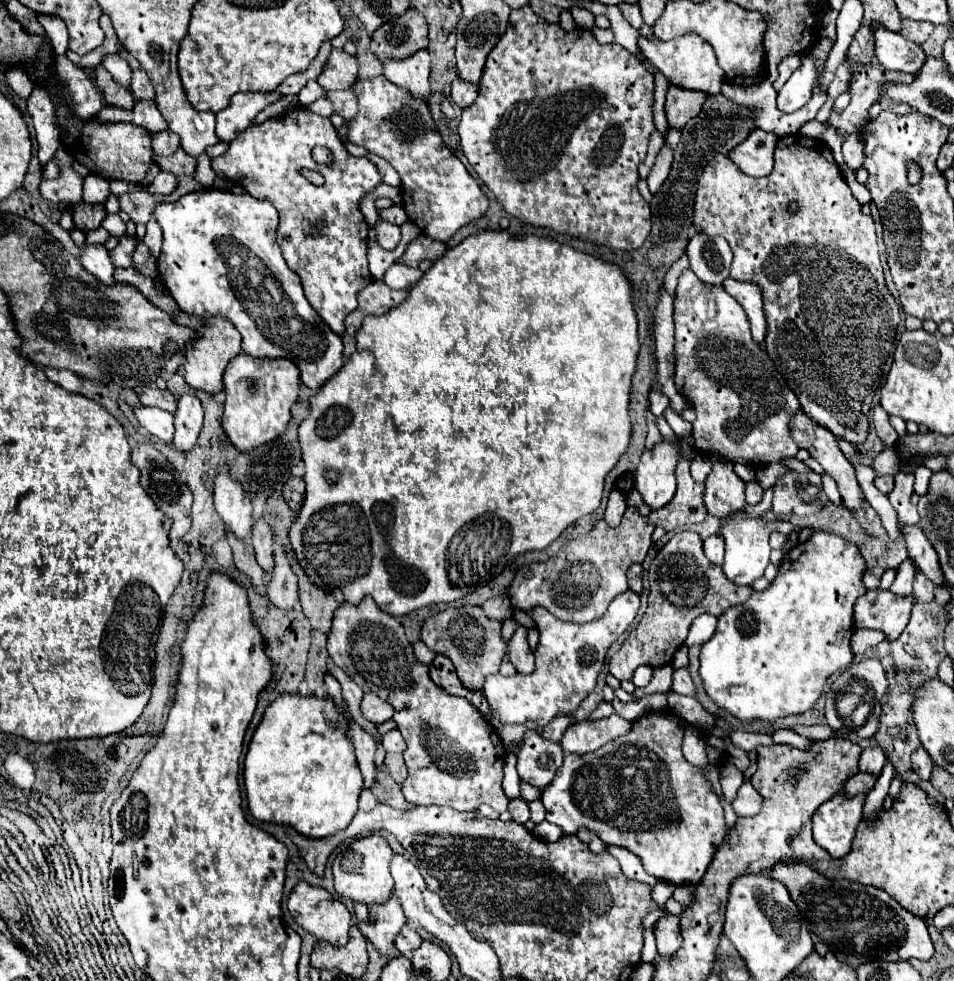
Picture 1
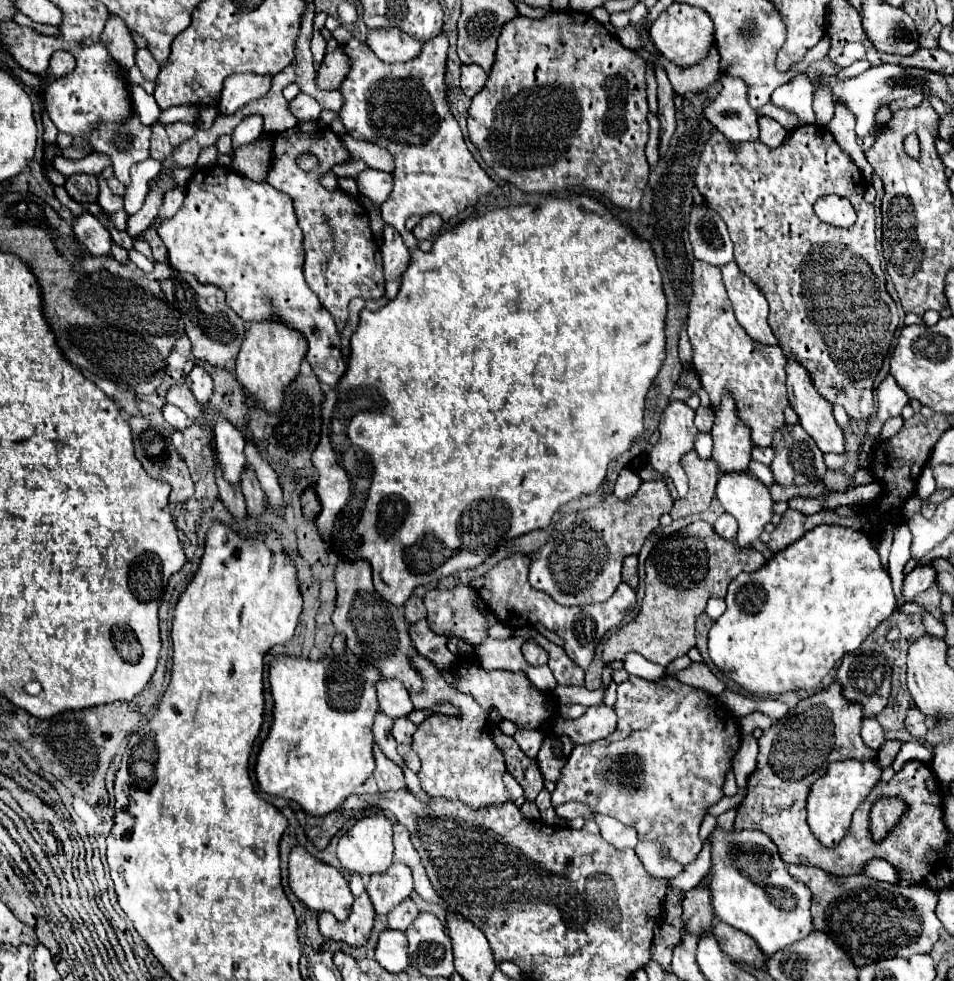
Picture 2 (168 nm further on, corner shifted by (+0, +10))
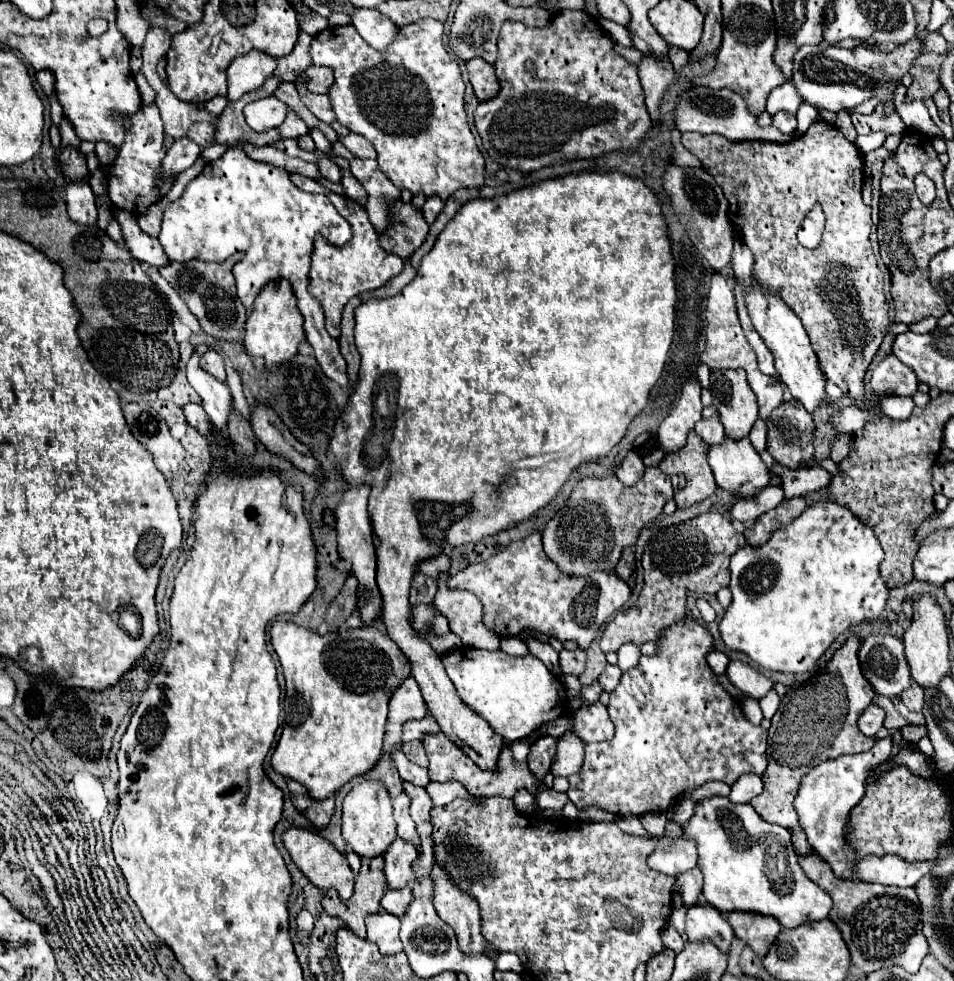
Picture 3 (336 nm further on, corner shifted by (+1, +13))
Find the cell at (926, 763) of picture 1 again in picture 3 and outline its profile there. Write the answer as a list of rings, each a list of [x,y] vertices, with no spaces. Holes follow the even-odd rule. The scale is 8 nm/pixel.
[[[911,684],[905,692],[901,692],[901,702],[913,712],[921,712],[921,708],[923,708],[923,688],[917,686],[917,684]]]

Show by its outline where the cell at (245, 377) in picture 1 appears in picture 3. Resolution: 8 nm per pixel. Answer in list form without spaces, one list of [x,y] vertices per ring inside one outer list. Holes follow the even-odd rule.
[[[273,280],[257,294],[253,302],[253,312],[245,322],[245,350],[251,356],[263,356],[267,360],[267,368],[273,364],[281,364],[291,360],[297,354],[297,346],[305,340],[303,332],[303,316],[297,308],[297,298],[293,296],[293,288],[289,288],[289,280]]]

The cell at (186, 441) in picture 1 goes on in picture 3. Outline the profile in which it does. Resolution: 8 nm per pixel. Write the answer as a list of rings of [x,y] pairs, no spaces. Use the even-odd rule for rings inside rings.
[[[209,350],[207,354],[203,354],[201,366],[203,366],[207,372],[211,372],[215,378],[219,378],[219,380],[225,382],[225,364],[223,364],[223,358],[221,358],[215,350]]]

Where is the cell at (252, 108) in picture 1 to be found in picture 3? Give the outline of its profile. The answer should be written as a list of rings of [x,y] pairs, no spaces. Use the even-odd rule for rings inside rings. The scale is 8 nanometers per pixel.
[[[247,52],[247,56],[237,56],[237,60],[233,60],[233,64],[227,68],[227,98],[237,100],[245,92],[257,90],[275,68],[277,62],[265,52]]]

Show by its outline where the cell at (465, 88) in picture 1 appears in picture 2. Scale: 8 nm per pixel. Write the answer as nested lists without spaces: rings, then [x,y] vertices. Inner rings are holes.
[[[462,65],[462,75],[460,75],[460,89],[464,95],[474,97],[486,83],[486,73],[478,65]]]

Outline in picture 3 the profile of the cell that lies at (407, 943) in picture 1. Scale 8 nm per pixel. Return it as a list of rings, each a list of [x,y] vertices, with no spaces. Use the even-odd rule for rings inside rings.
[[[407,886],[407,888],[401,888],[401,890],[397,890],[397,892],[389,892],[389,890],[387,890],[385,896],[383,896],[383,900],[381,900],[381,906],[383,906],[387,912],[391,912],[391,914],[395,914],[395,916],[401,918],[401,916],[405,914],[411,898],[413,898],[413,894],[411,894],[411,888],[409,888],[409,886]]]

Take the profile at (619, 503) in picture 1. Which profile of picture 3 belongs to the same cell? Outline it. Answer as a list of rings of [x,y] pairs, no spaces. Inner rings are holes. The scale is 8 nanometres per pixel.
[[[631,450],[631,452],[625,456],[625,460],[619,464],[619,468],[617,468],[617,478],[619,478],[623,484],[633,486],[635,482],[641,480],[643,470],[645,470],[645,466],[643,466],[641,456],[639,456],[635,450]]]

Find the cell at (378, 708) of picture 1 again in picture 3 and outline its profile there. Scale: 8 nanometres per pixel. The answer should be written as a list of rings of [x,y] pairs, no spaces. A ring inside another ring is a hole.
[[[407,678],[391,696],[389,702],[389,722],[407,722],[407,720],[421,720],[427,716],[425,700],[421,690],[413,678]]]

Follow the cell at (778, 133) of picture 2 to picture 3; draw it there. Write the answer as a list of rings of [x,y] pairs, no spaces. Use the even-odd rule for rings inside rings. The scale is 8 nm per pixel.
[[[777,112],[773,116],[773,126],[785,134],[793,134],[797,130],[797,118],[791,112]]]

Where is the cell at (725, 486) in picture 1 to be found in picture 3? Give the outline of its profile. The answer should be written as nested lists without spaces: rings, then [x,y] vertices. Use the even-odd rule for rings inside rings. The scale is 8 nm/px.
[[[741,368],[711,372],[709,392],[725,426],[725,436],[745,438],[759,414],[757,396],[749,388],[745,372]]]

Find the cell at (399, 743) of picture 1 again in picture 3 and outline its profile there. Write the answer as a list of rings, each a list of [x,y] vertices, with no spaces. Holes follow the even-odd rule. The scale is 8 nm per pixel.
[[[425,716],[423,720],[409,720],[403,726],[403,742],[411,742],[411,740],[423,740],[427,734],[439,732],[439,724],[437,720],[433,720],[433,716]]]

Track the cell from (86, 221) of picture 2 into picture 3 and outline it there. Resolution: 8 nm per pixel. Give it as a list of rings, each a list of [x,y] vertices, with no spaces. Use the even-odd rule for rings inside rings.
[[[75,180],[73,184],[65,184],[65,202],[69,218],[77,224],[97,224],[97,208],[95,208],[95,194],[87,180]]]

